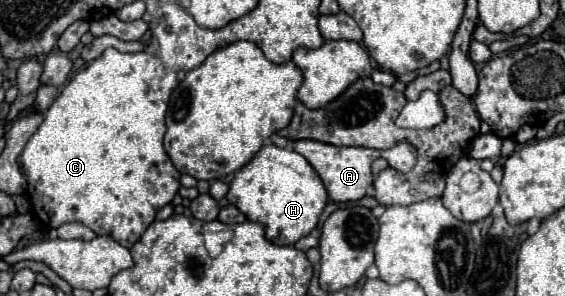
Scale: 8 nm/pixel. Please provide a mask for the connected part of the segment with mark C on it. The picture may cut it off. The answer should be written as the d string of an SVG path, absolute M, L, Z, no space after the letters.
M108 48L86 70L78 72L48 108L44 122L20 156L28 178L28 196L38 221L50 230L66 222L82 222L96 234L108 234L118 244L132 248L154 222L156 212L170 204L180 188L180 172L170 162L162 142L168 98L176 86L176 70L162 66L150 52L124 54Z

